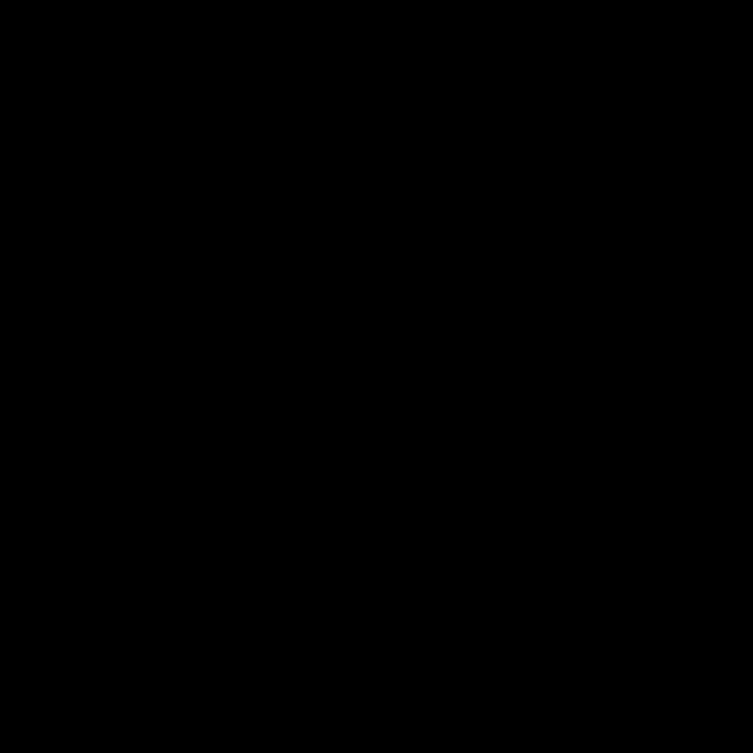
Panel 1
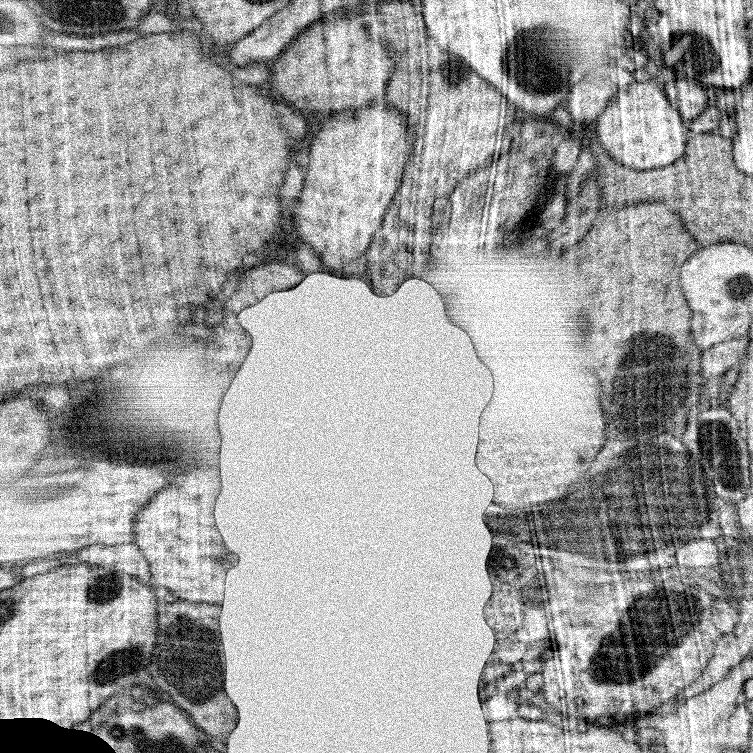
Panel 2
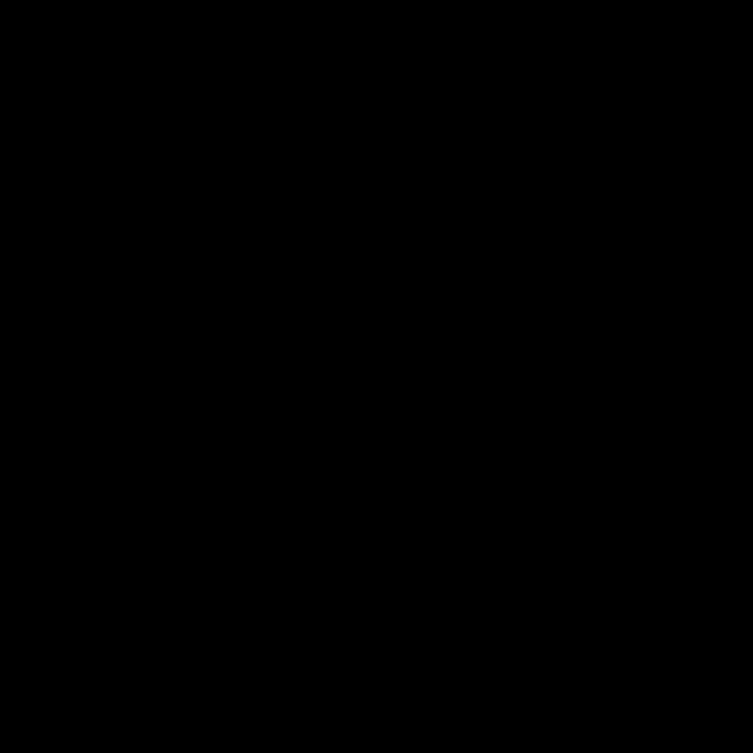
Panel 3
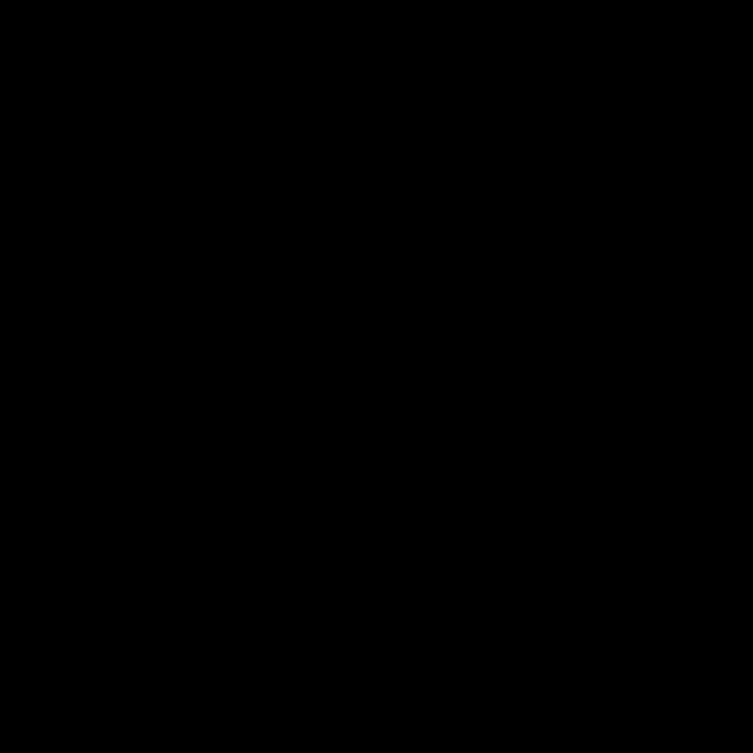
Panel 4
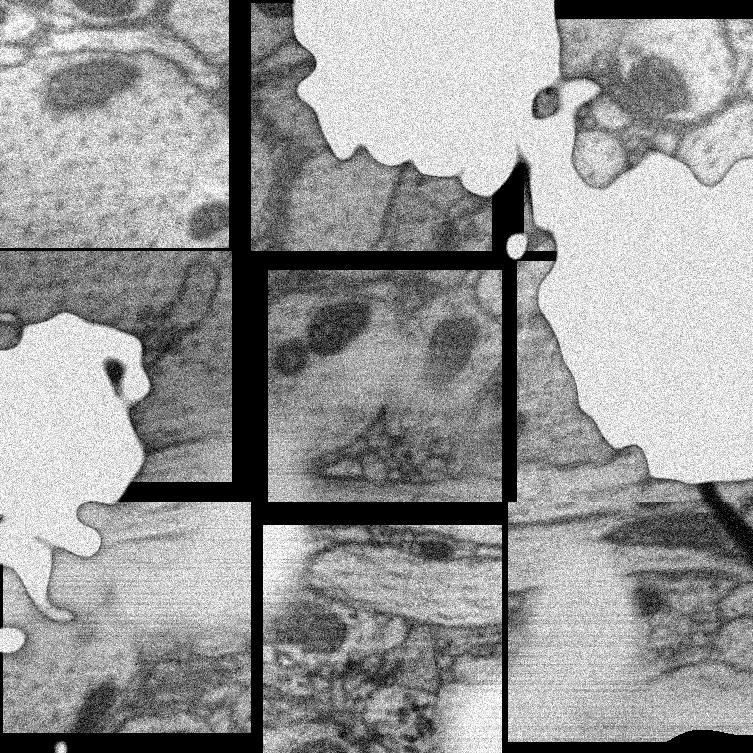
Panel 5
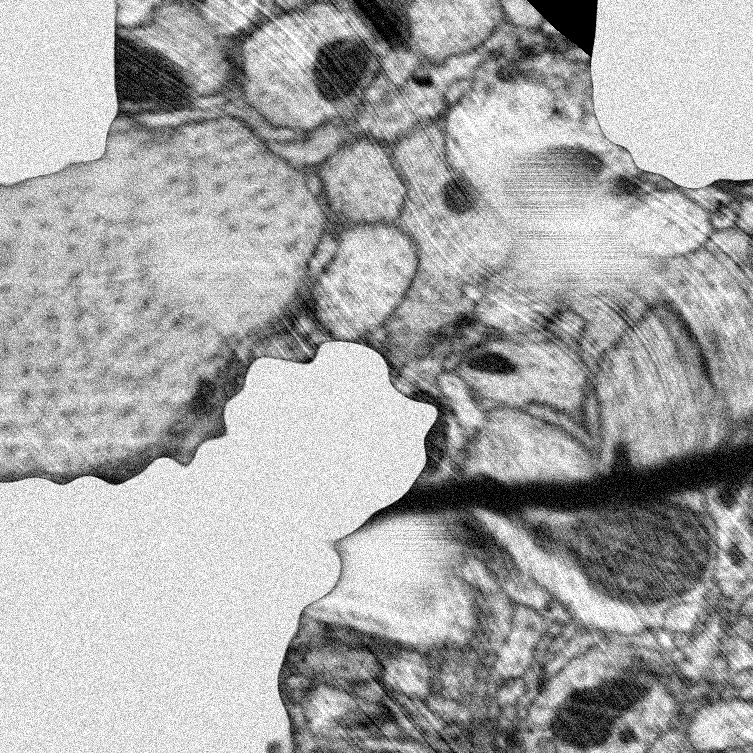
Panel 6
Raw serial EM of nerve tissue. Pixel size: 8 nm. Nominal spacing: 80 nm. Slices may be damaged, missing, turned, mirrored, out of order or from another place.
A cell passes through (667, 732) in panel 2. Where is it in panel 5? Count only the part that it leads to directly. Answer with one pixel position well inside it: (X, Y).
(744, 640)

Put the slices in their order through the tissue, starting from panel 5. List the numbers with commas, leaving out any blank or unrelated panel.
5, 6, 2

